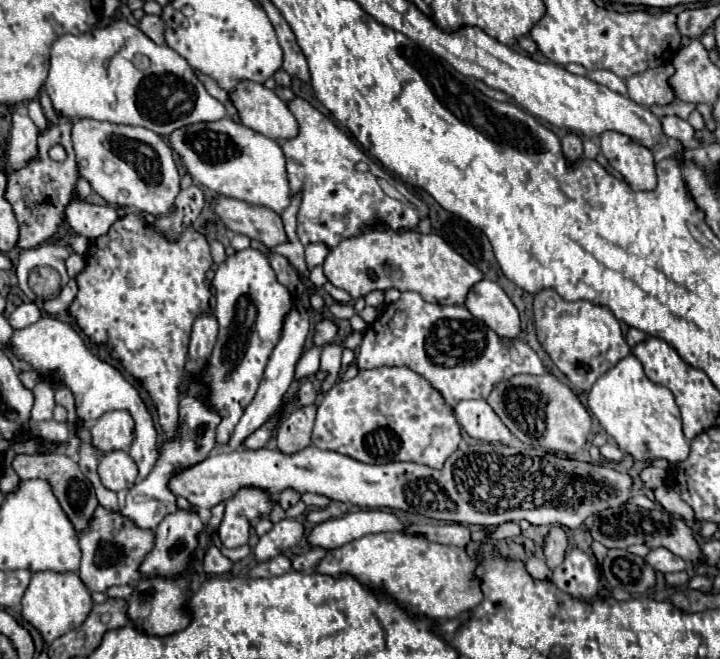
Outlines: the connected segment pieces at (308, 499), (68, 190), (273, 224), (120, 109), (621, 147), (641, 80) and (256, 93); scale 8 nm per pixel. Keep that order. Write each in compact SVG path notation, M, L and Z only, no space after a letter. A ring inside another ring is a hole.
M303 494L301 500L307 504L307 506L315 506L315 508L325 508L329 504L329 498L325 496L319 496L319 494Z
M71 122L57 126L49 124L47 130L39 134L39 158L31 160L29 166L9 174L9 188L5 198L13 204L17 222L21 226L21 236L17 242L19 248L35 248L57 234L57 228L65 218L63 210L71 202L71 196L75 192L75 180L77 180L77 164L71 146ZM53 144L61 144L65 148L67 158L63 162L55 162L49 158L47 152L51 150Z
M217 196L211 206L231 232L245 234L251 240L259 240L267 248L273 248L287 240L281 216L271 208L251 206L247 202L225 196Z
M113 20L111 26L101 30L93 28L81 36L67 34L57 38L51 46L51 68L45 81L45 91L59 116L143 126L161 136L169 136L169 132L195 122L215 122L227 114L225 106L205 90L205 86L195 78L193 68L189 68L177 52L165 44L155 44L137 26L125 20Z
M607 130L599 136L599 148L609 164L625 176L633 190L653 190L657 186L653 152L637 140Z
M663 64L657 68L649 68L645 72L633 74L625 80L627 94L633 102L641 106L653 106L653 104L669 104L675 100L673 90L669 86L669 76L673 74L671 64Z
M241 80L229 92L229 98L247 128L279 142L297 134L297 120L287 104L263 84Z

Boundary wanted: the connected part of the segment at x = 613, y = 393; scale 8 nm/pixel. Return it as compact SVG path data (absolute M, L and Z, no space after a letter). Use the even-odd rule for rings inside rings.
M629 354L627 358L623 358L615 368L611 368L609 372L605 372L605 376L601 376L595 386L591 388L589 392L589 398L587 398L587 404L589 404L589 410L593 412L593 416L601 422L601 426L605 428L605 432L617 442L619 450L631 454L635 460L639 462L645 462L645 464L651 464L651 460L667 460L671 464L677 464L677 462L683 462L687 456L689 456L689 442L685 440L683 436L683 430L681 430L681 414L679 414L679 406L675 404L675 398L671 394L669 388L665 386L659 386L659 384L653 384L645 372L643 372L643 366L641 362Z

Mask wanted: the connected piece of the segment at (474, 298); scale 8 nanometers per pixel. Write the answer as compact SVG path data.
M487 278L477 282L465 298L465 308L501 338L515 338L521 334L519 312L497 282Z

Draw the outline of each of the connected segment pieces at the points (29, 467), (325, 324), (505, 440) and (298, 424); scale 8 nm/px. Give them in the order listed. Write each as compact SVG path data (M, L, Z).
M21 454L13 460L13 470L17 472L17 476L21 480L29 480L29 478L43 478L43 480L49 480L49 484L53 486L53 492L61 504L61 508L65 510L65 514L69 516L69 520L73 522L75 530L77 532L83 532L97 508L97 498L95 498L95 490L93 490L93 484L85 478L85 474L81 472L79 464L65 456L65 454L49 454L49 456L41 456L41 454L33 454L33 456L27 456L27 454Z
M321 320L315 324L315 332L313 332L313 344L323 348L325 344L331 344L337 338L337 324L333 320Z
M465 400L455 406L455 416L461 428L477 440L491 444L513 444L511 432L501 424L499 416L485 400Z
M317 406L297 408L291 416L287 416L277 430L277 448L285 454L299 452L311 444L311 430L315 422Z

